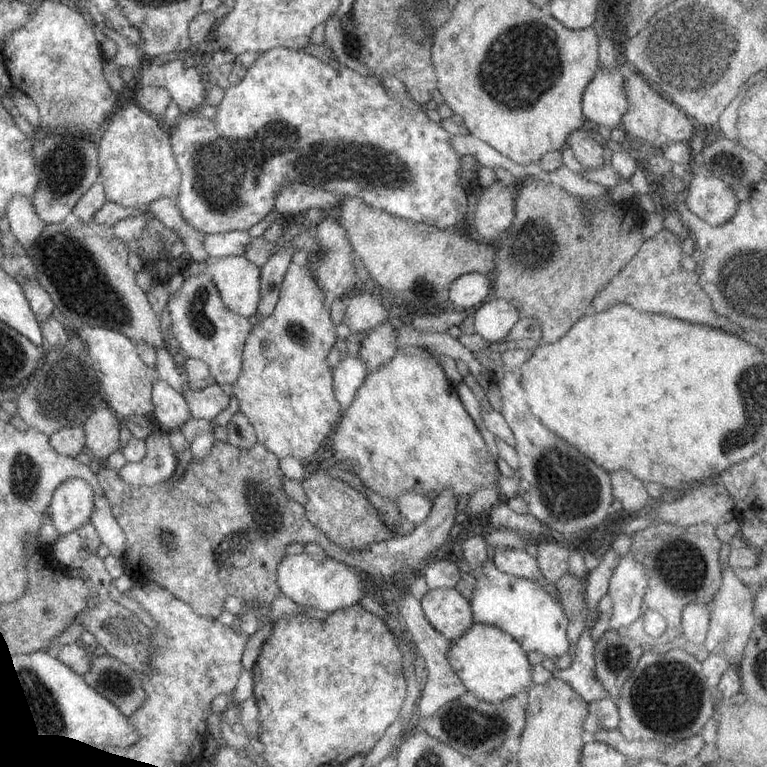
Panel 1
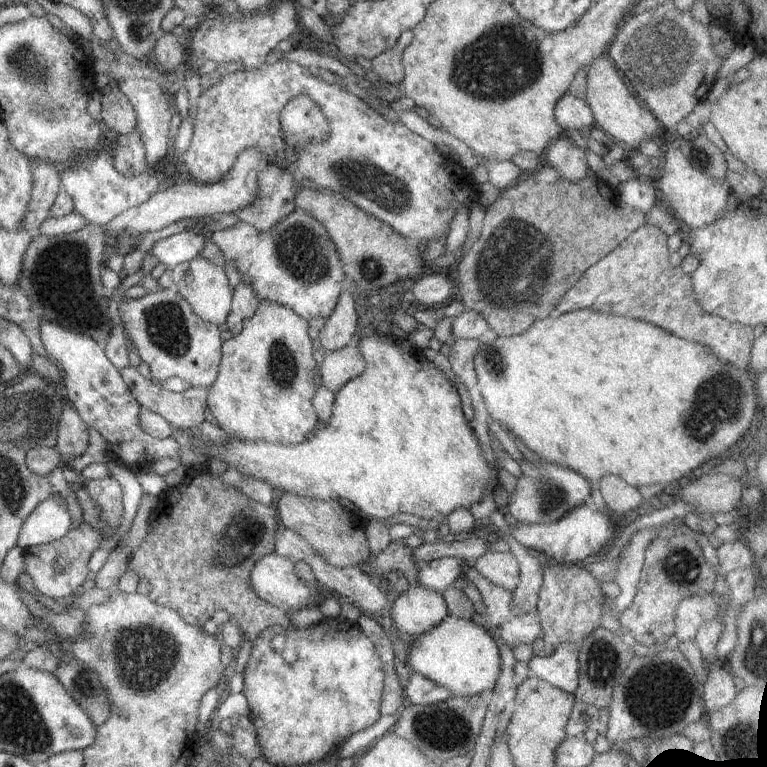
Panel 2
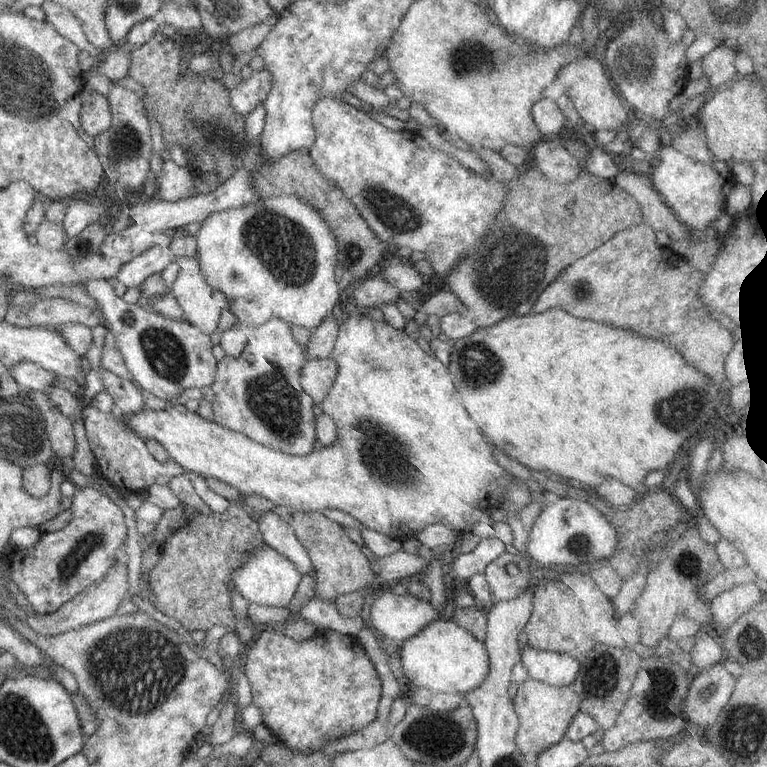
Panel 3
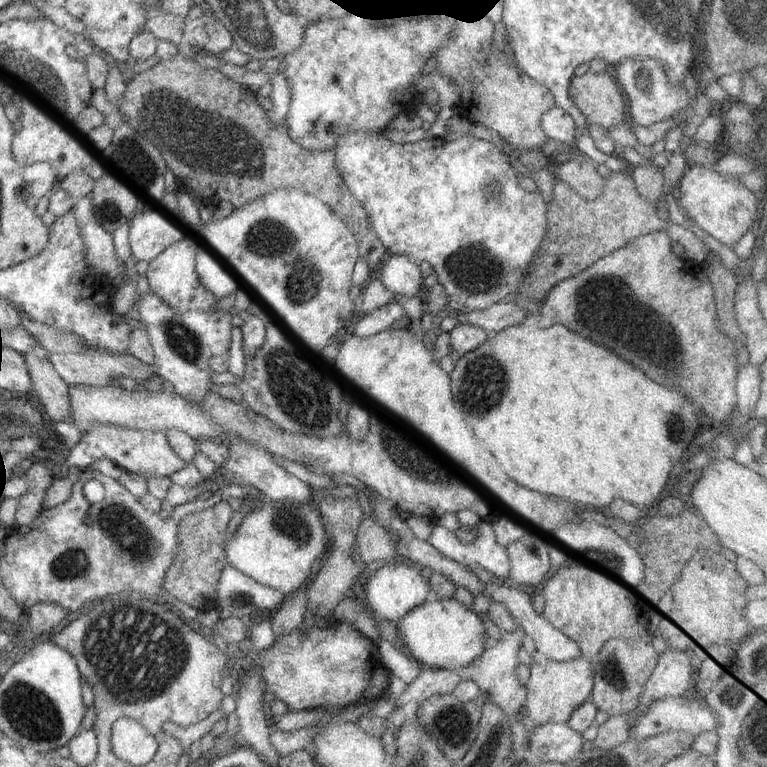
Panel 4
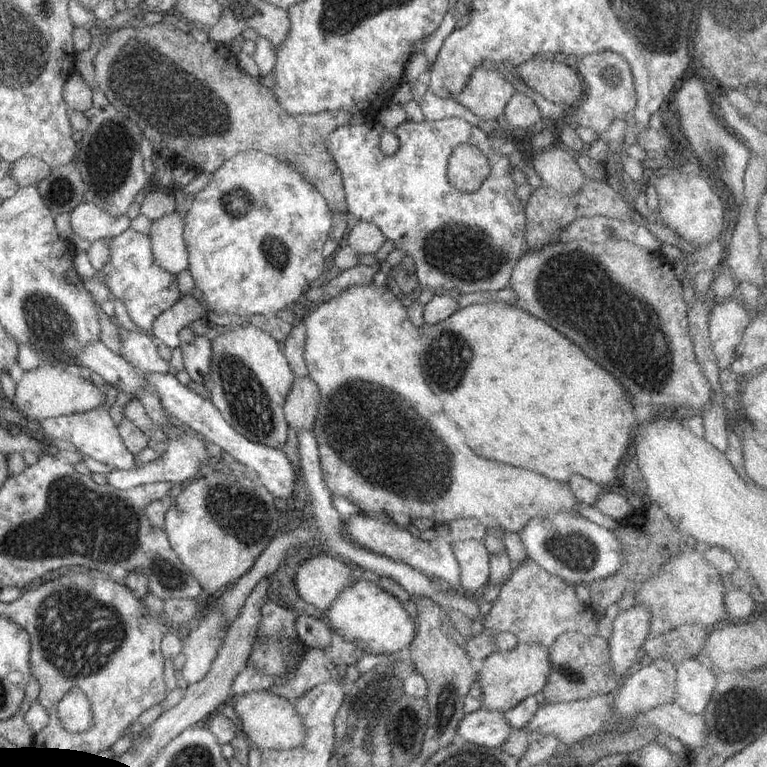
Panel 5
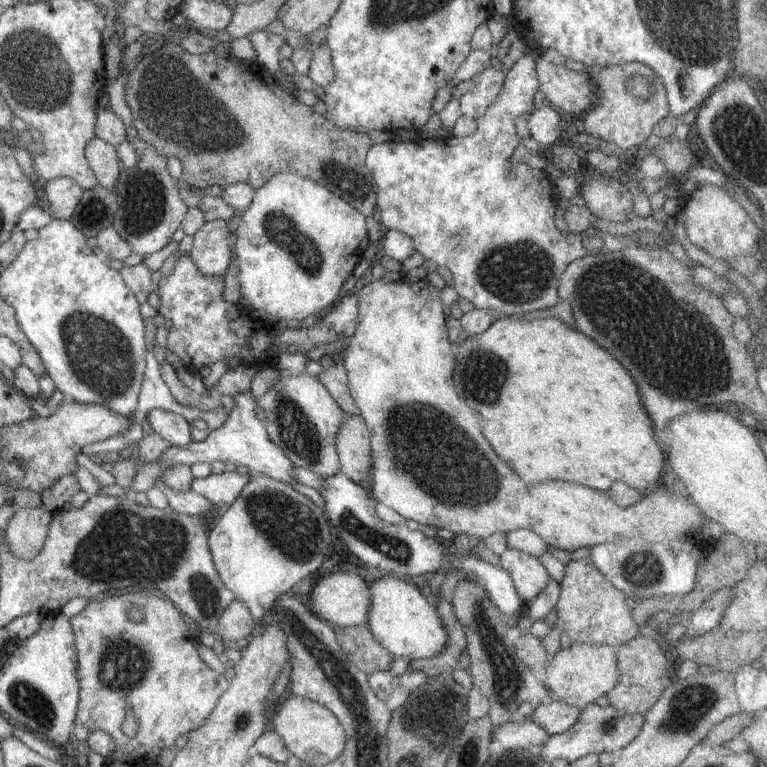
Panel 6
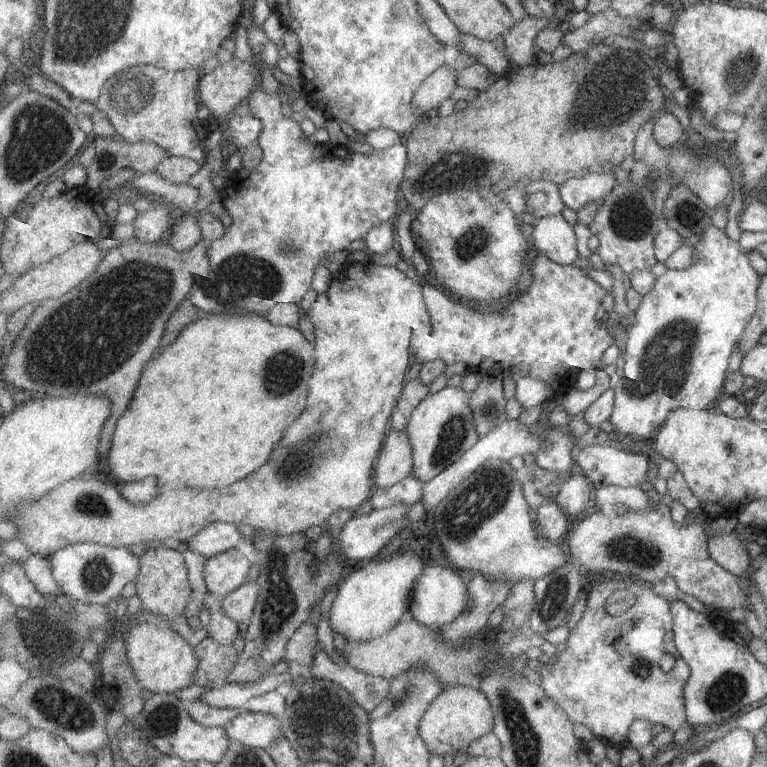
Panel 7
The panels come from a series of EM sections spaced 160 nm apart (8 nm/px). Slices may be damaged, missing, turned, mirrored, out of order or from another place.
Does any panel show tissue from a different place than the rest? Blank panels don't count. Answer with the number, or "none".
none

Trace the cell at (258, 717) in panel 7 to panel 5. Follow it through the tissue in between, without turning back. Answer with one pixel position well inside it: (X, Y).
(487, 727)

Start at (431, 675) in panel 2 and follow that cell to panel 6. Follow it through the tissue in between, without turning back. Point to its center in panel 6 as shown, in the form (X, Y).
(408, 625)

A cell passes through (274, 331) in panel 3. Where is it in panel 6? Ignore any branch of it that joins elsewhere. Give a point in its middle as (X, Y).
(304, 420)

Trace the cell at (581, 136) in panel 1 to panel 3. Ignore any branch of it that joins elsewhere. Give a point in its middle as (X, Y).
(553, 159)

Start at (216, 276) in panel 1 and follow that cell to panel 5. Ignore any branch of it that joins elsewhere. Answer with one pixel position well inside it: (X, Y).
(168, 238)

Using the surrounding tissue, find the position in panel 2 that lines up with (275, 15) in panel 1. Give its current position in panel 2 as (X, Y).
(240, 22)

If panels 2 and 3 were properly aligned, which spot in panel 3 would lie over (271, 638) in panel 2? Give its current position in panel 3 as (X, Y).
(268, 647)

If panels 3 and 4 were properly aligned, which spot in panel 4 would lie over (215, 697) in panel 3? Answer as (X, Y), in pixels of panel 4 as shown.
(220, 684)

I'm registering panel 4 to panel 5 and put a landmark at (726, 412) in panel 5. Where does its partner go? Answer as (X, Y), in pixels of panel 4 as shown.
(763, 424)

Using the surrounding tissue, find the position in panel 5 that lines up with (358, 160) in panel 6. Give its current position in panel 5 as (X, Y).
(324, 142)

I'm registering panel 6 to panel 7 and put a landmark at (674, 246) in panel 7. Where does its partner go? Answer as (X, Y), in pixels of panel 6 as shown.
(101, 243)

